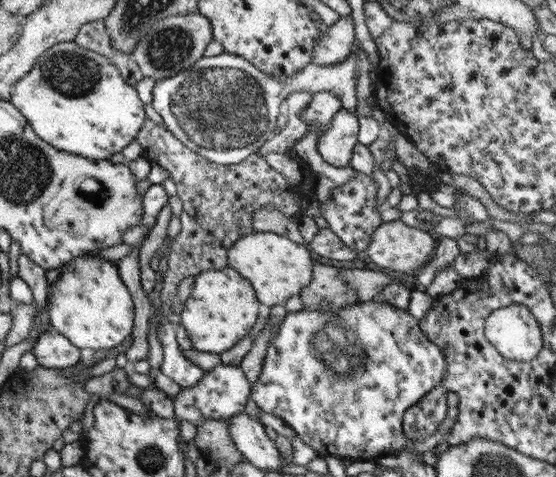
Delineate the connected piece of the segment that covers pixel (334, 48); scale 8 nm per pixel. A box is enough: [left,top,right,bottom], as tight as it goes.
[309,16,354,66]

